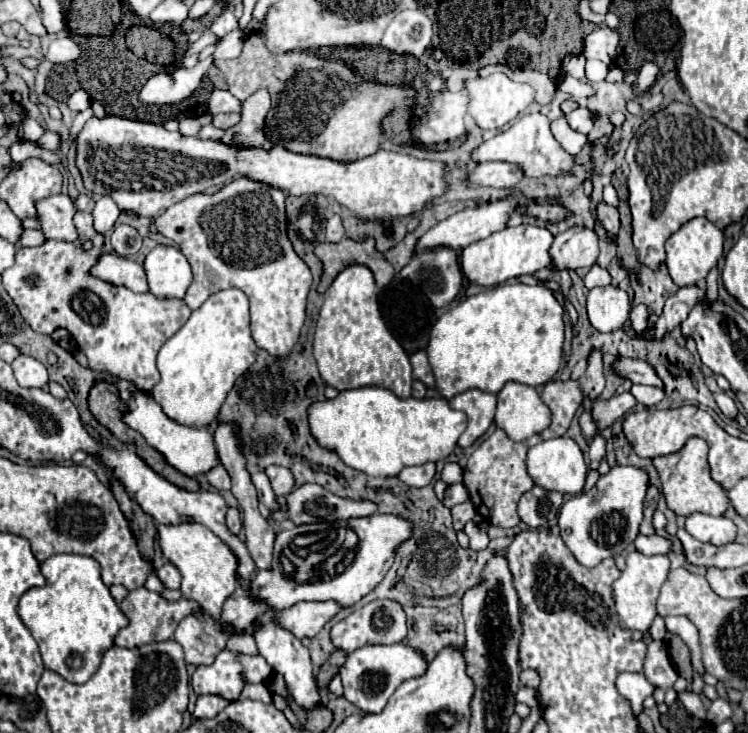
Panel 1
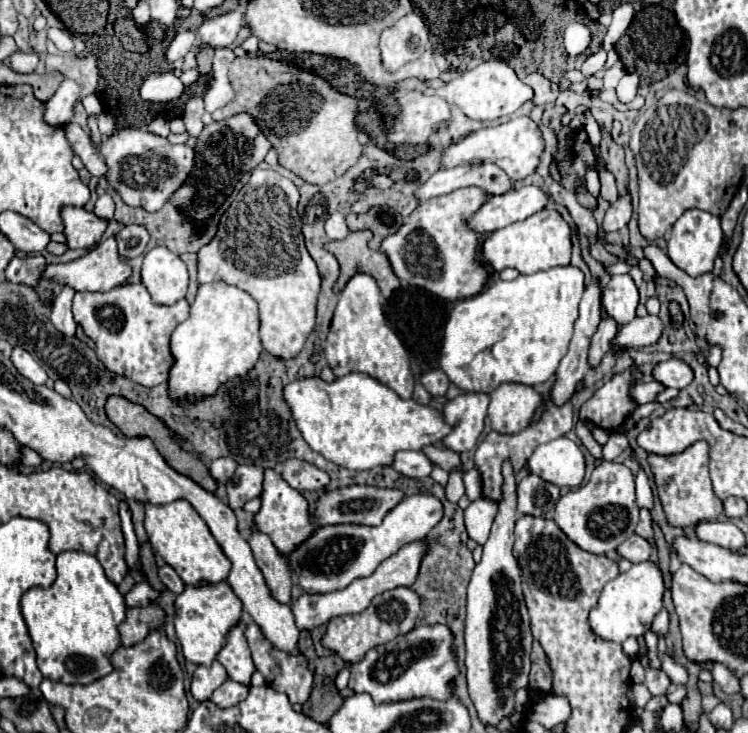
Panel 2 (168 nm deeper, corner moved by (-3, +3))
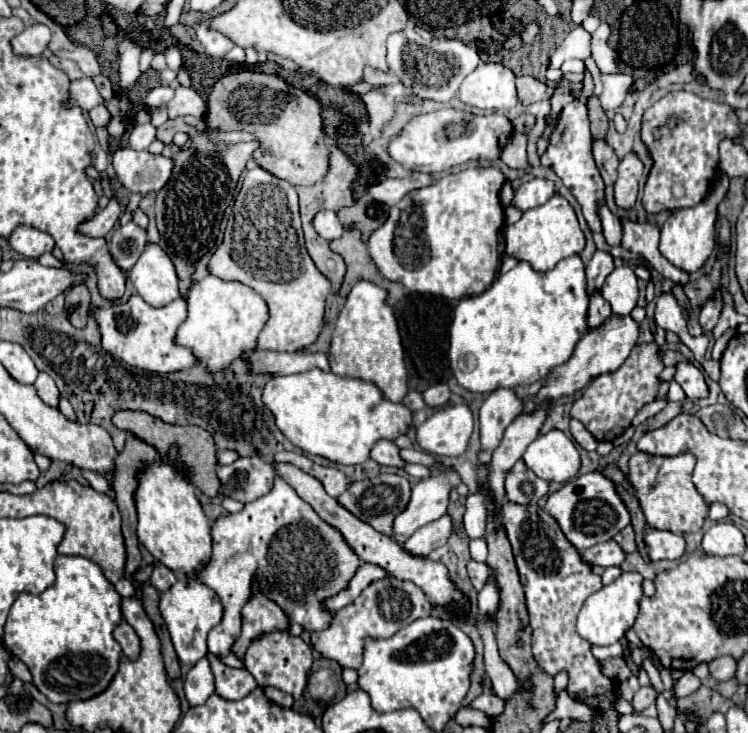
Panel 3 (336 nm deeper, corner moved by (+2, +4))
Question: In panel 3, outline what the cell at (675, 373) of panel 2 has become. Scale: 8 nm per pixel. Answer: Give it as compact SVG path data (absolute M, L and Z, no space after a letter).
M679 362L677 372L675 372L675 382L681 384L685 394L693 400L697 398L707 398L709 396L709 386L703 378L703 372L697 370L691 362Z

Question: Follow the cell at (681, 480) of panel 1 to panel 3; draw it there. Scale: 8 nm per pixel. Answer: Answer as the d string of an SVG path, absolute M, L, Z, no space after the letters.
M635 452L629 458L627 482L633 486L639 506L645 516L645 524L655 530L669 530L677 534L689 534L701 530L707 518L707 504L695 490L691 482L691 472L695 466L693 454L679 454L673 458L653 456L645 452Z

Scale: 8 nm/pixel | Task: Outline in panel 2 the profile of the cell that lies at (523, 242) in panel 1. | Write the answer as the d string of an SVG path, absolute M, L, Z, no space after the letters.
M542 209L524 221L498 229L490 233L482 243L482 259L496 273L506 267L516 269L520 273L536 273L552 267L564 267L570 263L570 251L570 225L562 219L558 211L552 209Z

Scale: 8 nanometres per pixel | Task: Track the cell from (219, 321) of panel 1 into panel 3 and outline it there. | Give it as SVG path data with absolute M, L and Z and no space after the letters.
M211 274L191 286L187 304L189 318L179 326L175 342L191 348L199 362L211 372L225 370L241 352L253 350L257 346L257 336L269 318L267 302L255 290L243 282L225 282Z

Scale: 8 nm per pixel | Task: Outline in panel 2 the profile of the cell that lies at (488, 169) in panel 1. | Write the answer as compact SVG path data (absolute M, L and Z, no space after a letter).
M482 163L482 165L460 165L452 169L440 169L436 171L418 191L416 195L424 199L440 197L446 193L452 193L462 187L480 187L492 195L502 195L512 187L512 181L508 175L496 167L494 163Z

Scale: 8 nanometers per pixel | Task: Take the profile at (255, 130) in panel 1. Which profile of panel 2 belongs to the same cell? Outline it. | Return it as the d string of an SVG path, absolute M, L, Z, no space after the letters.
M240 113L226 121L214 121L212 125L206 125L196 143L196 169L174 193L174 205L184 207L196 223L206 221L234 191L234 185L240 181L240 177L250 173L258 163L264 161L270 147L270 141L264 137L260 127L248 113Z

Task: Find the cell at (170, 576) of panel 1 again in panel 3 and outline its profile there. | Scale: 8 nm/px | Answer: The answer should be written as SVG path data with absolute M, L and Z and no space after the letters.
M159 564L159 566L155 566L149 582L151 582L159 592L165 592L165 590L169 590L169 588L177 582L177 576L175 576L167 566Z

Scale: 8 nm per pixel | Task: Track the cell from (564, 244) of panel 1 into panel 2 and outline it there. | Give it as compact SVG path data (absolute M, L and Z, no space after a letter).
M630 195L620 197L614 205L610 205L610 209L606 211L606 217L602 221L602 233L610 233L610 231L618 231L622 227L626 227L626 223L630 221L632 215L632 205L630 205Z

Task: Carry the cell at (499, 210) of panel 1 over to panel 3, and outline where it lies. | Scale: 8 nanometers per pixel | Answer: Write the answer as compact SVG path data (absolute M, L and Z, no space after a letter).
M531 178L529 182L523 182L517 192L513 204L521 210L529 210L535 206L545 204L555 194L555 184L545 178Z

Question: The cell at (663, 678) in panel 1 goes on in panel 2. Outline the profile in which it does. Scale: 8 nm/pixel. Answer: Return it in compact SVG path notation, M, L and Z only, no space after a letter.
M644 653L644 655L640 657L640 663L642 663L644 671L646 671L646 681L644 681L644 683L646 683L646 687L650 689L650 693L652 693L652 695L664 695L666 689L670 687L670 677L668 677L662 669L650 667L648 653Z

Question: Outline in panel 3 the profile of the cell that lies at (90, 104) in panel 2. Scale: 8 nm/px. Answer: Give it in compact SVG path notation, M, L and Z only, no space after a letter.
M105 106L93 108L93 110L89 112L89 116L91 116L91 122L93 122L97 128L105 128L105 126L111 122L111 114L109 114L109 110L107 110Z

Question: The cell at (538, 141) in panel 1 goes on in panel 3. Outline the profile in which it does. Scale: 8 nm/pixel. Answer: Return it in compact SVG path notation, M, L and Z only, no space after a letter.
M443 108L431 114L411 118L399 134L387 144L387 154L407 170L415 172L441 172L469 160L497 160L503 146L509 142L513 126L503 114L475 116L463 110Z

